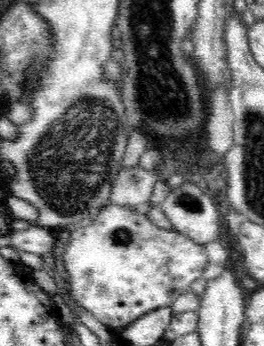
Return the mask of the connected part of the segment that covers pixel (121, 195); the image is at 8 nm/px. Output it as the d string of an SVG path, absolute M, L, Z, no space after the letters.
M141 166L123 168L112 185L109 202L129 207L149 202L155 182L160 178L161 173L146 171Z

